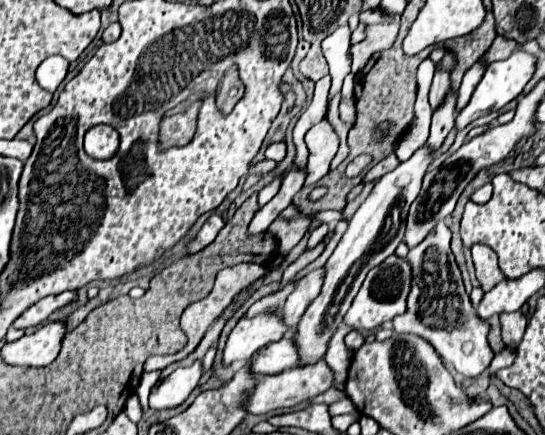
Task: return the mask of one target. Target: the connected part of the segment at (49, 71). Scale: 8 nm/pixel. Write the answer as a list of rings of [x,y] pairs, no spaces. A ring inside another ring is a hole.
[[[53,55],[53,57],[47,57],[39,67],[37,67],[37,83],[45,89],[45,91],[55,91],[61,81],[65,79],[67,75],[67,59],[59,57],[59,55]]]

